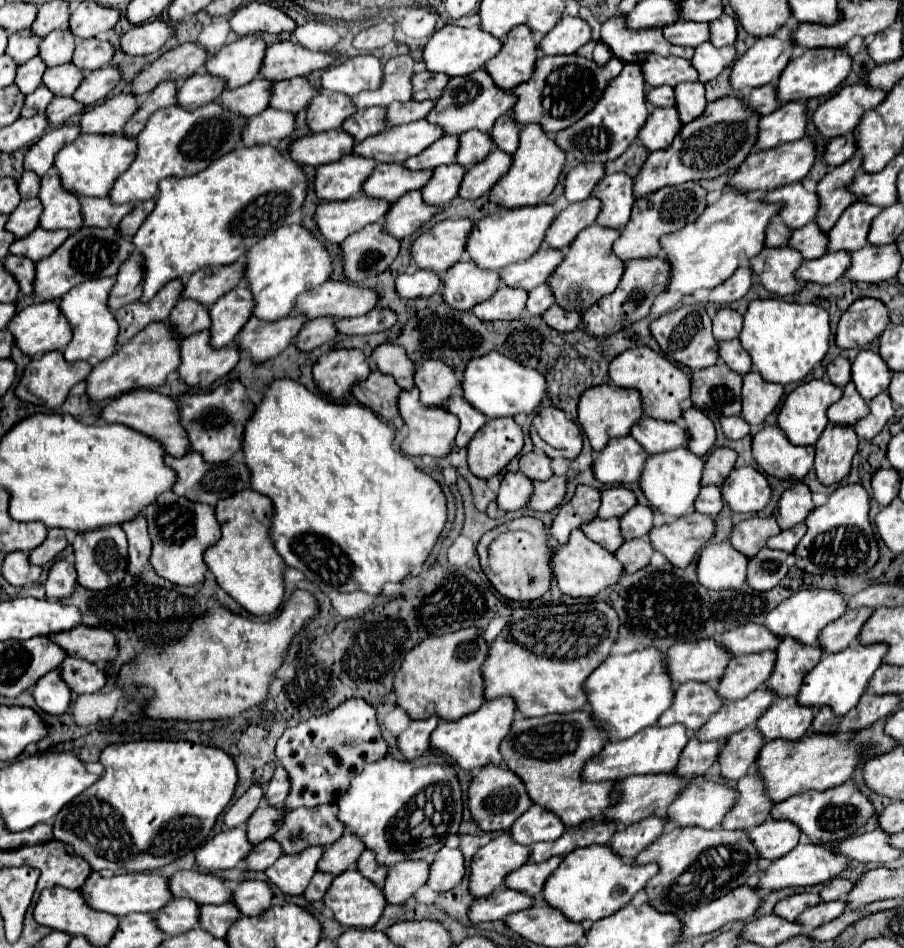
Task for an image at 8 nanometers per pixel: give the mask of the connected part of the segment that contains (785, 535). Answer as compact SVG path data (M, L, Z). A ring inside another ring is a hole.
M799 524L799 528L791 528L791 530L783 530L779 536L773 536L767 546L773 550L783 550L783 552L793 552L795 546L799 544L799 540L805 536L807 526Z

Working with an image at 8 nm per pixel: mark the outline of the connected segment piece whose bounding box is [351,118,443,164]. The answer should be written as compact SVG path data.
M427 120L409 122L395 128L385 128L383 132L369 136L363 142L355 142L351 154L373 158L377 162L395 162L401 164L411 156L417 156L427 146L431 146L443 134L435 124L427 124Z

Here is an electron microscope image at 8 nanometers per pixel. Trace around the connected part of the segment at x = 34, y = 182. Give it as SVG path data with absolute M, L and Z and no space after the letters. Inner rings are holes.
M23 172L19 178L19 194L23 200L35 198L39 194L39 176L33 176L33 172Z

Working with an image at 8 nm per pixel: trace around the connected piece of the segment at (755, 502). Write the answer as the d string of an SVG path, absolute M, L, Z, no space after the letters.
M735 468L723 484L723 500L733 512L759 512L771 500L771 486L763 472L755 468Z

